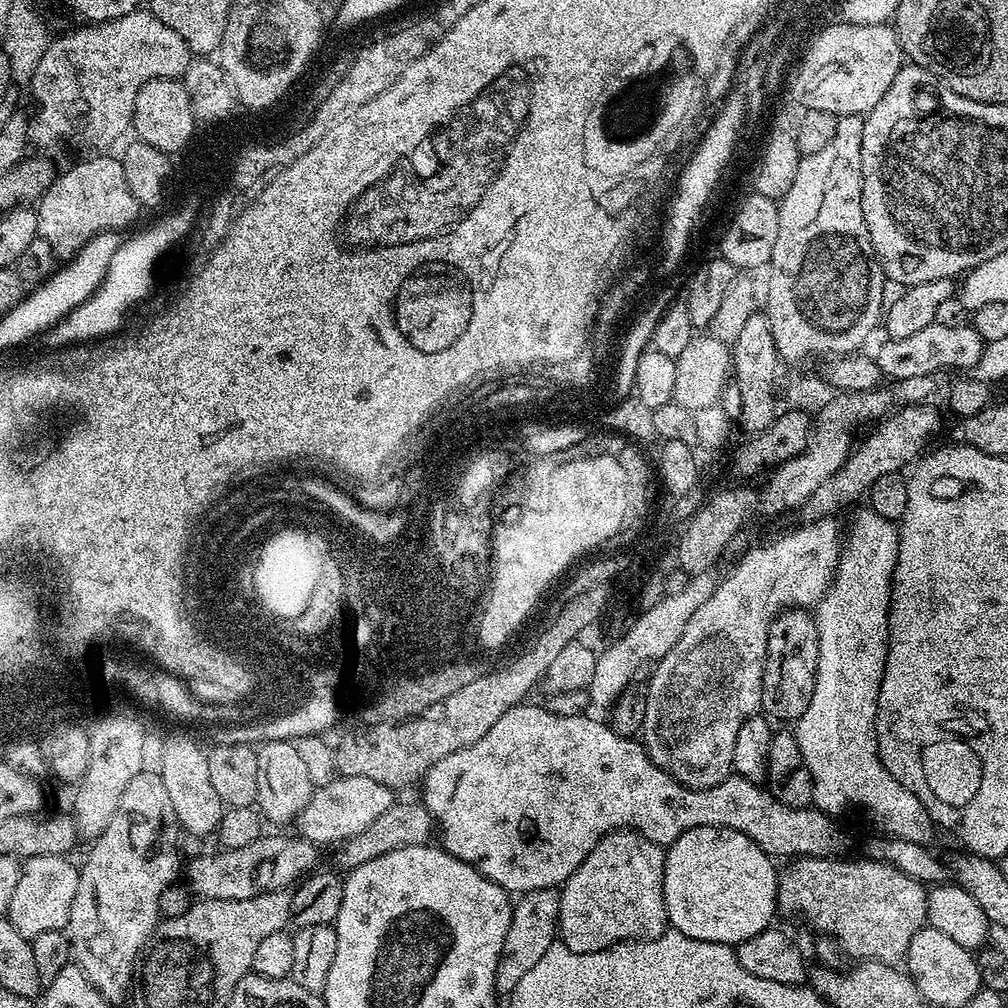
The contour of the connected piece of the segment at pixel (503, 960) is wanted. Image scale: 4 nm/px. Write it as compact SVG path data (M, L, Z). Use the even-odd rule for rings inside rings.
M539 888L523 893L513 905L510 930L503 940L498 970L495 974L495 986L499 995L508 996L515 990L534 966L540 964L546 950L555 945L559 929L560 893L553 888Z

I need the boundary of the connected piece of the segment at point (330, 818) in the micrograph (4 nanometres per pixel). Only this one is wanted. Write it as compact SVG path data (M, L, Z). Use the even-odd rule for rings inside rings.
M357 776L334 778L313 793L311 802L296 821L296 826L300 828L299 835L317 846L343 843L355 834L360 834L379 816L386 814L386 811L396 803L394 796L396 794L392 788L382 786L372 778Z

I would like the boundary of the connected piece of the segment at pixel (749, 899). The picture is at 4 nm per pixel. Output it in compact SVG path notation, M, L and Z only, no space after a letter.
M695 828L686 834L682 834L668 849L664 857L664 905L668 911L669 925L675 931L686 934L695 940L705 940L715 944L726 944L737 946L746 939L752 938L760 931L769 927L773 923L772 915L777 915L778 905L776 903L776 886L778 883L778 868L775 868L773 857L758 847L753 840L746 838L738 830L729 828Z

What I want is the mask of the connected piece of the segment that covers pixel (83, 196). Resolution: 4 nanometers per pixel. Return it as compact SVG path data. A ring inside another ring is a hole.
M92 154L89 160L80 160L73 168L68 168L60 177L49 183L44 190L44 195L38 201L36 213L40 223L40 235L50 242L54 250L57 261L67 262L76 255L80 249L86 247L88 243L98 234L103 232L120 232L127 224L132 224L136 220L136 215L142 212L139 202L130 194L130 186L126 183L126 170L122 170L119 159L112 154Z

